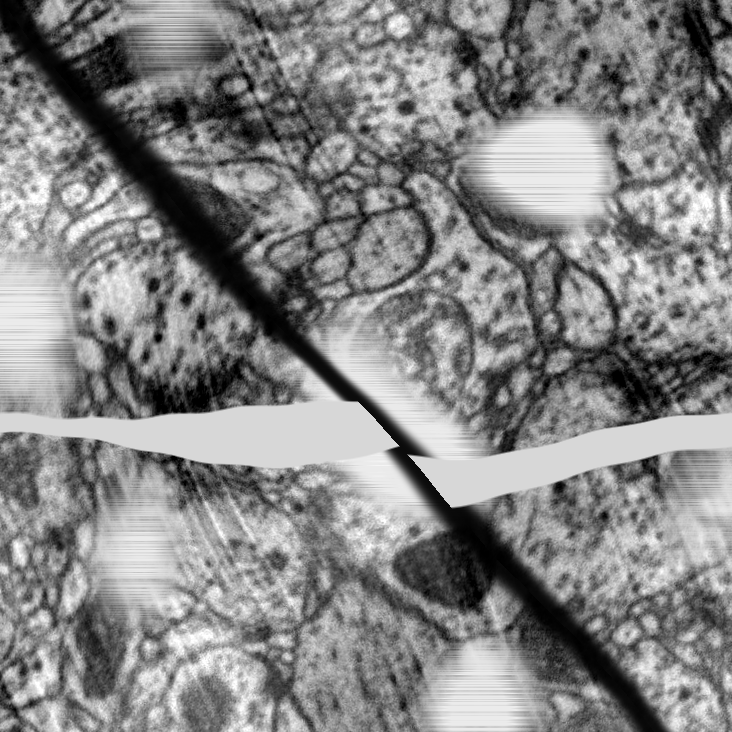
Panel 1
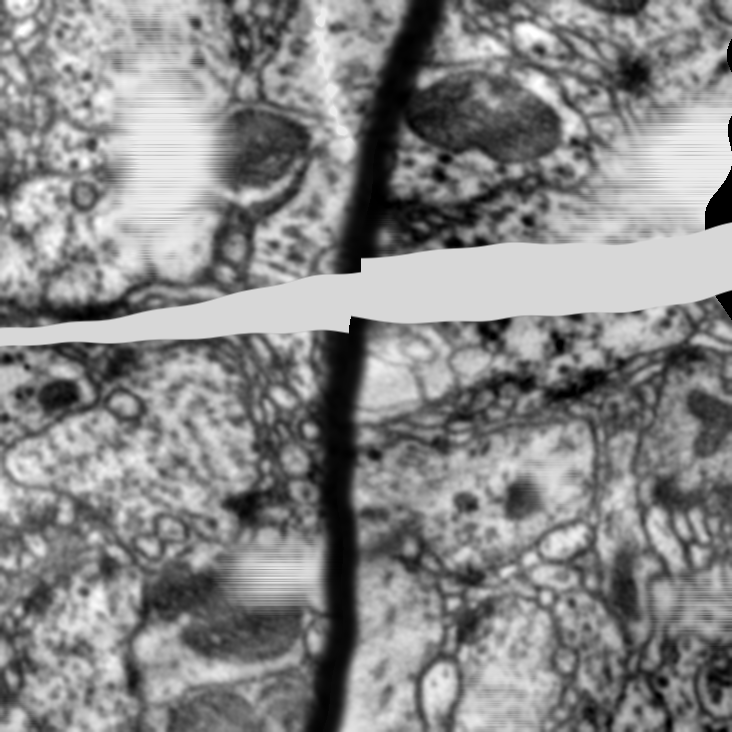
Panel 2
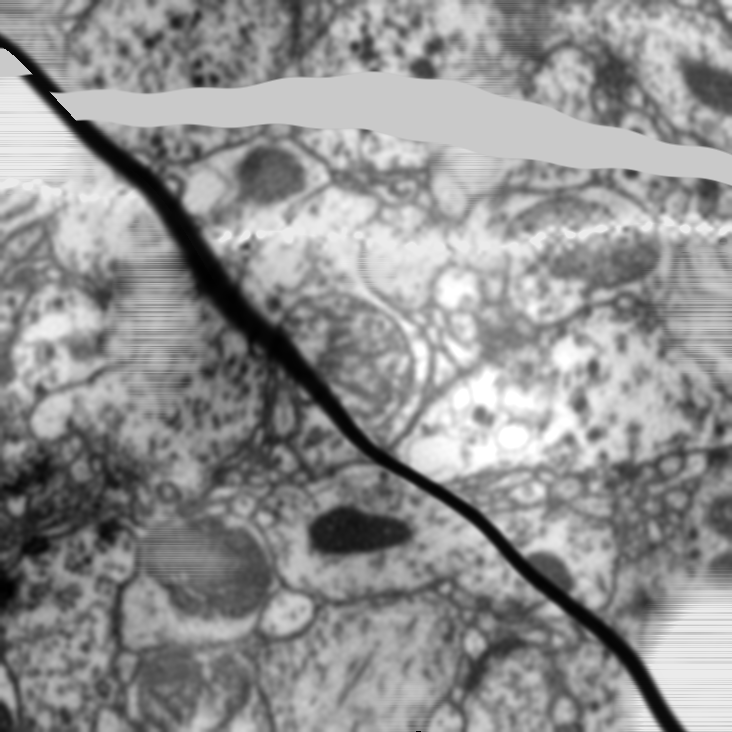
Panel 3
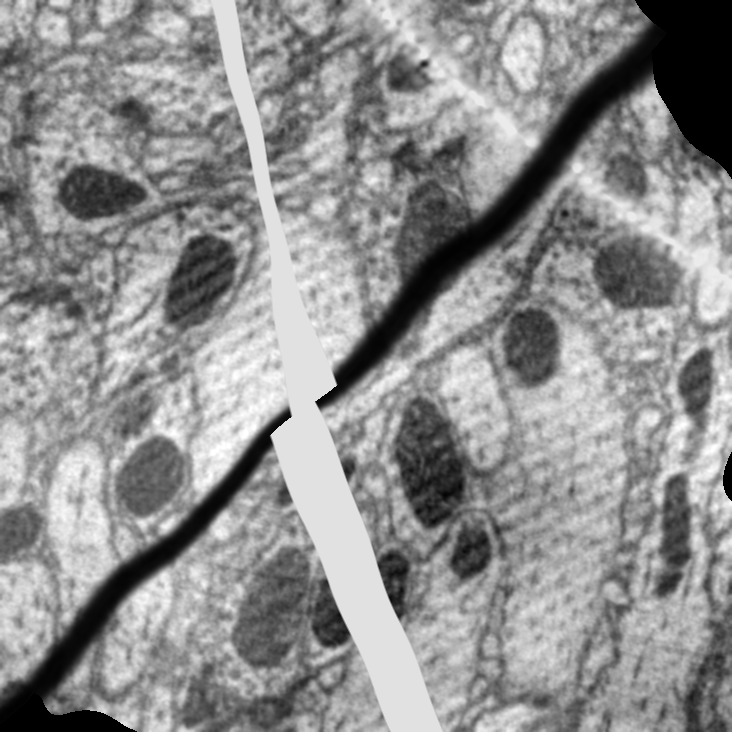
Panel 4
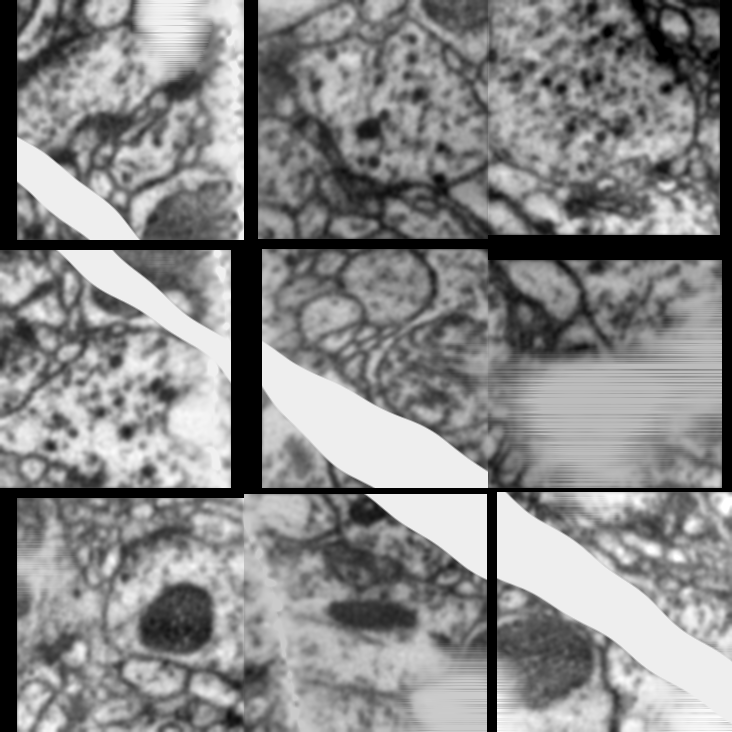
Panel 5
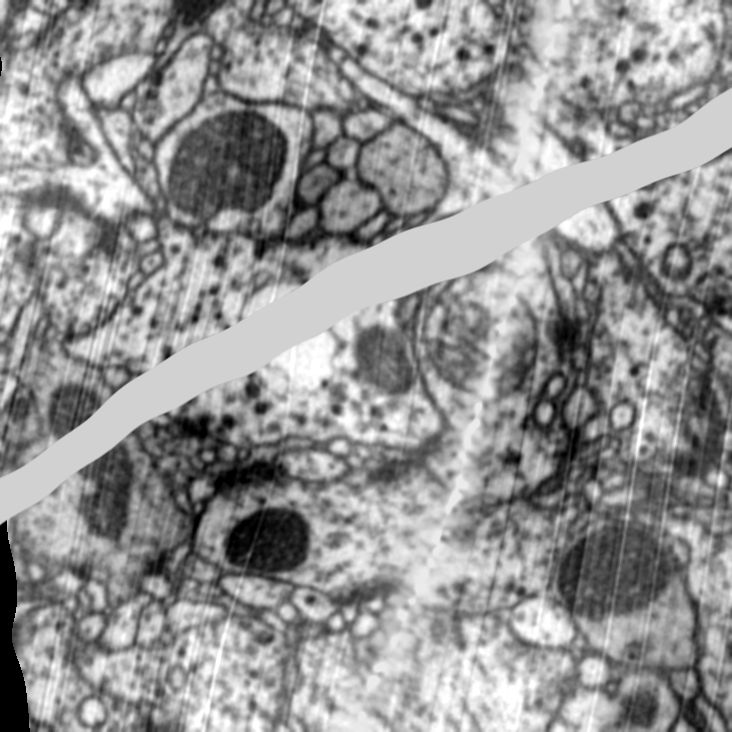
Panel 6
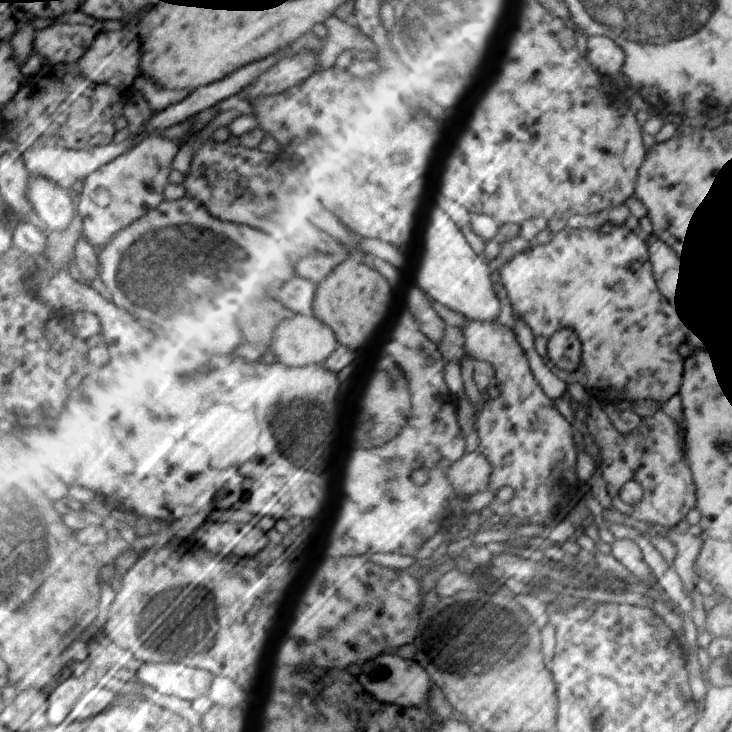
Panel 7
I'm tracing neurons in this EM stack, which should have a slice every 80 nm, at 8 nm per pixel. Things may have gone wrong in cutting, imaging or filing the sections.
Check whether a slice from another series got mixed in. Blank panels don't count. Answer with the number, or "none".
4

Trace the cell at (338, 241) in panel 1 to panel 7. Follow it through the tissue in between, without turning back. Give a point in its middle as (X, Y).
(256, 322)

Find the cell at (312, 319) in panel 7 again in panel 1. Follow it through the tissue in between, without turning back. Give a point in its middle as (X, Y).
(331, 266)

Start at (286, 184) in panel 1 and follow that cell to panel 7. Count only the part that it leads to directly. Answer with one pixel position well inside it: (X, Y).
(181, 272)

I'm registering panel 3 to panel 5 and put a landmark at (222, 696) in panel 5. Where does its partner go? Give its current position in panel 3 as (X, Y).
(526, 623)

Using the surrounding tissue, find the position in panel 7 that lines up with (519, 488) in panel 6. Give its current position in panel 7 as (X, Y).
(385, 541)

